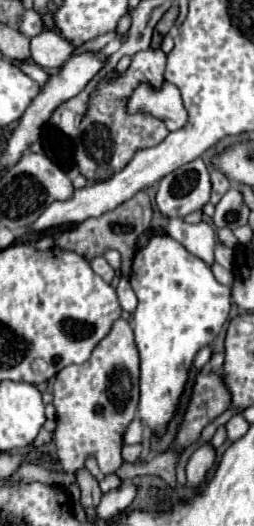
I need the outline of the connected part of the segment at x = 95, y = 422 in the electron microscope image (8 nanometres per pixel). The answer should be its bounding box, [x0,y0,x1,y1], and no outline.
[53,318,139,474]

